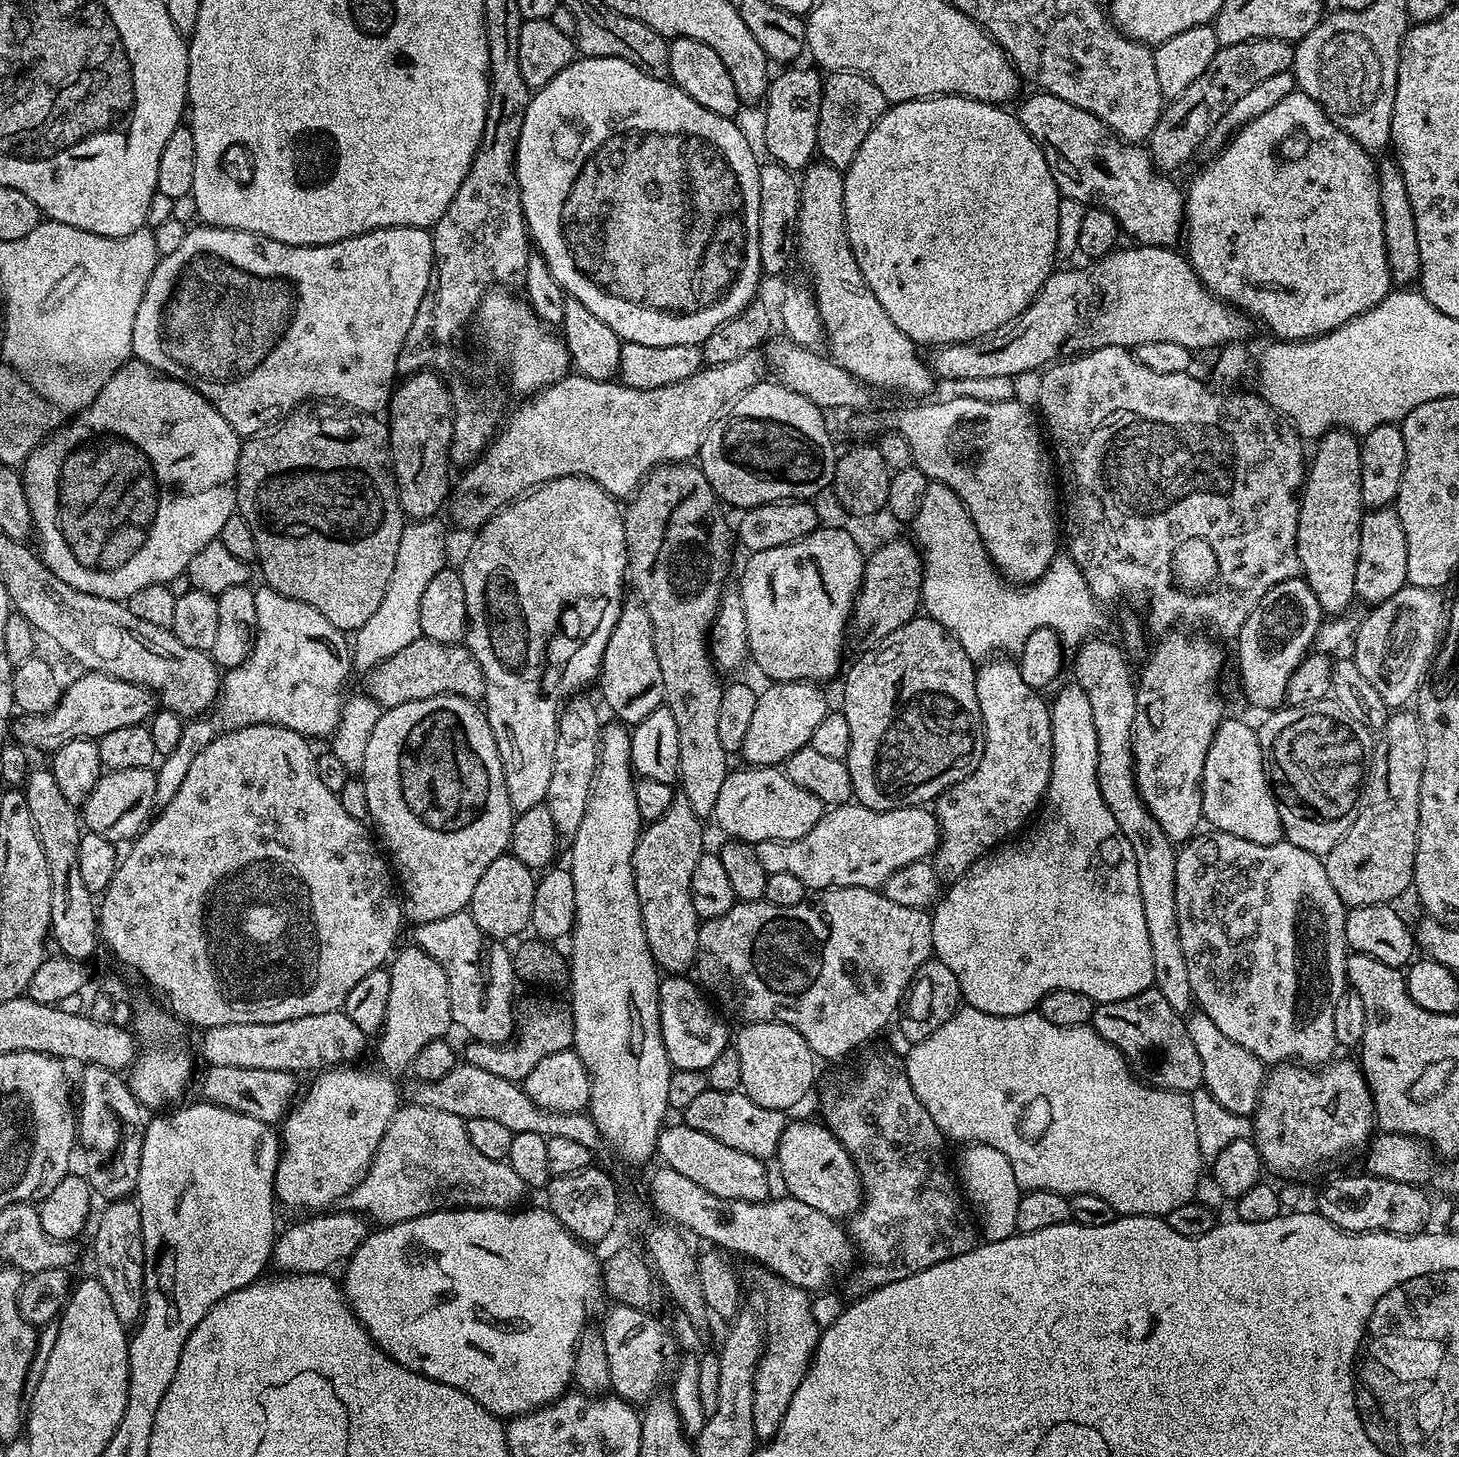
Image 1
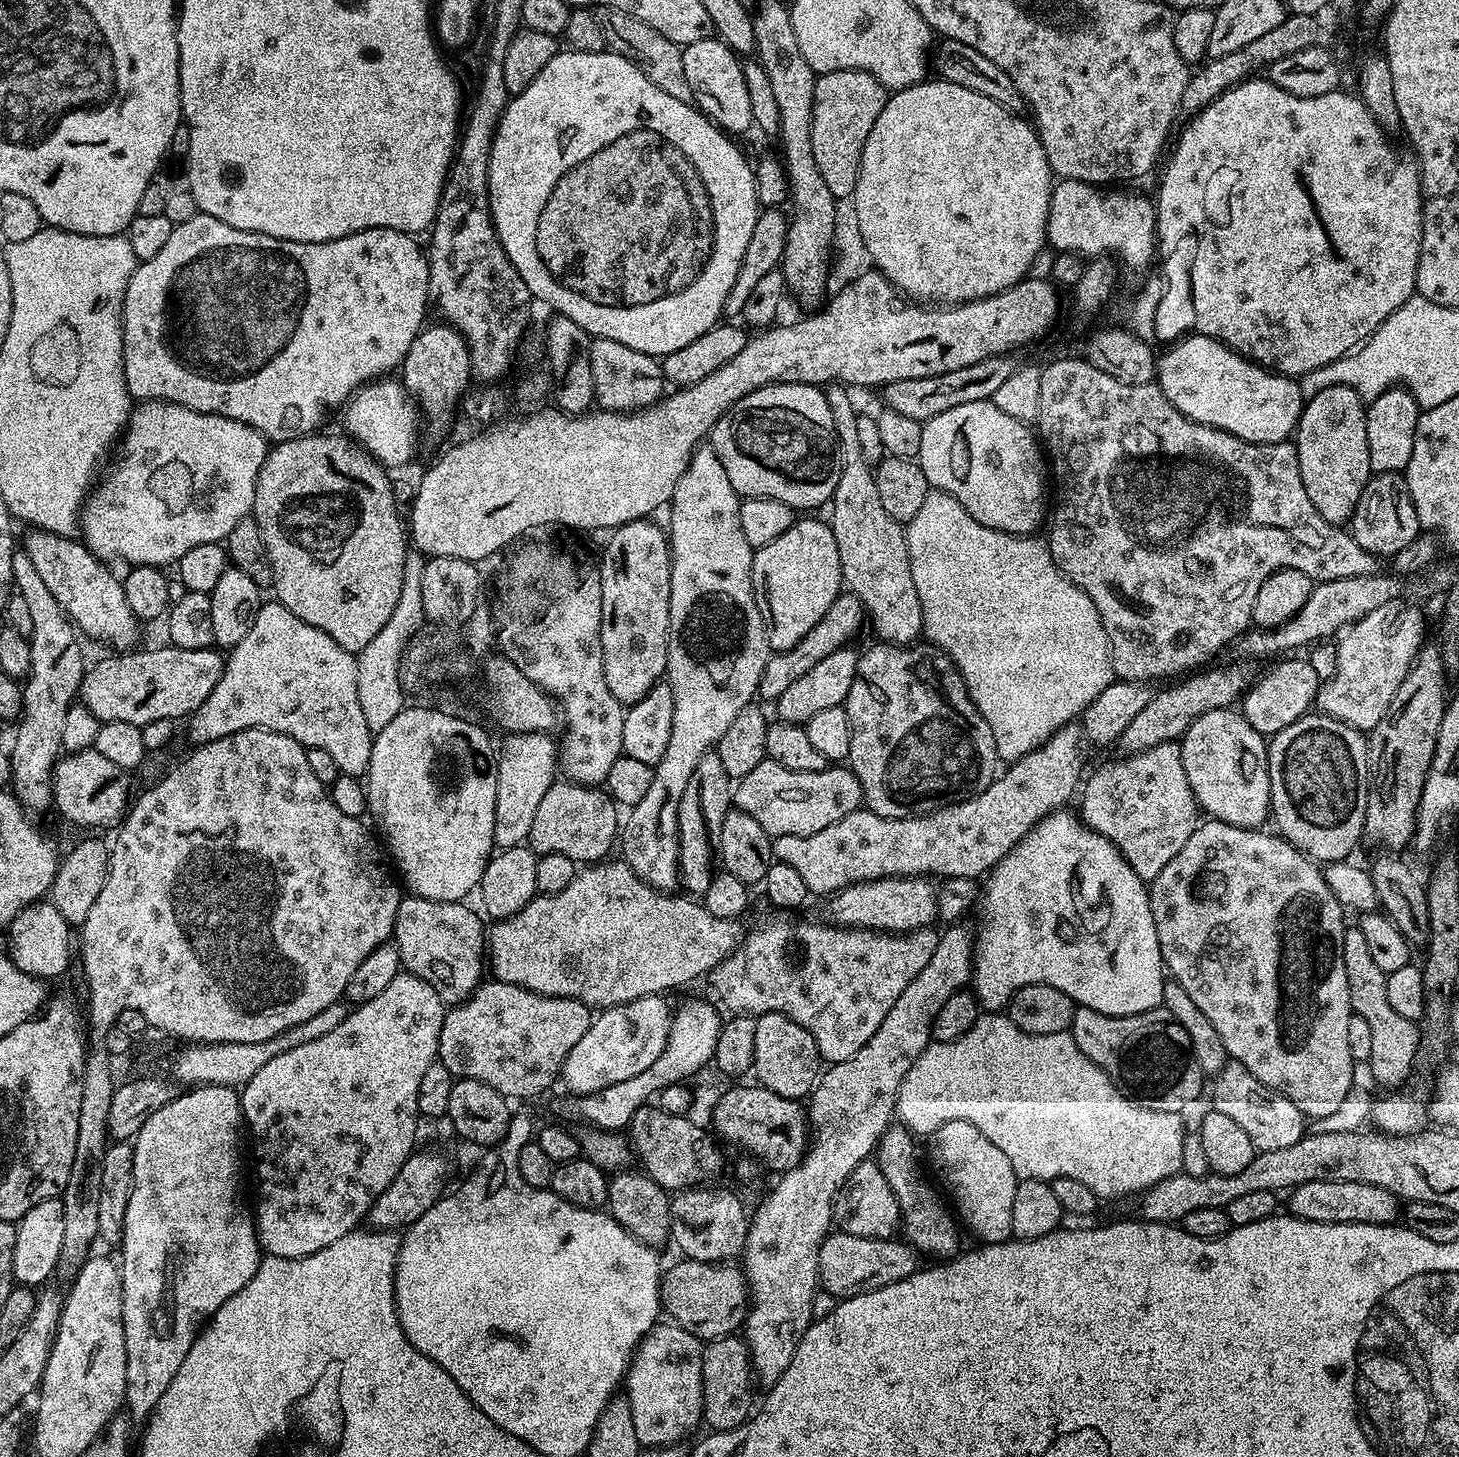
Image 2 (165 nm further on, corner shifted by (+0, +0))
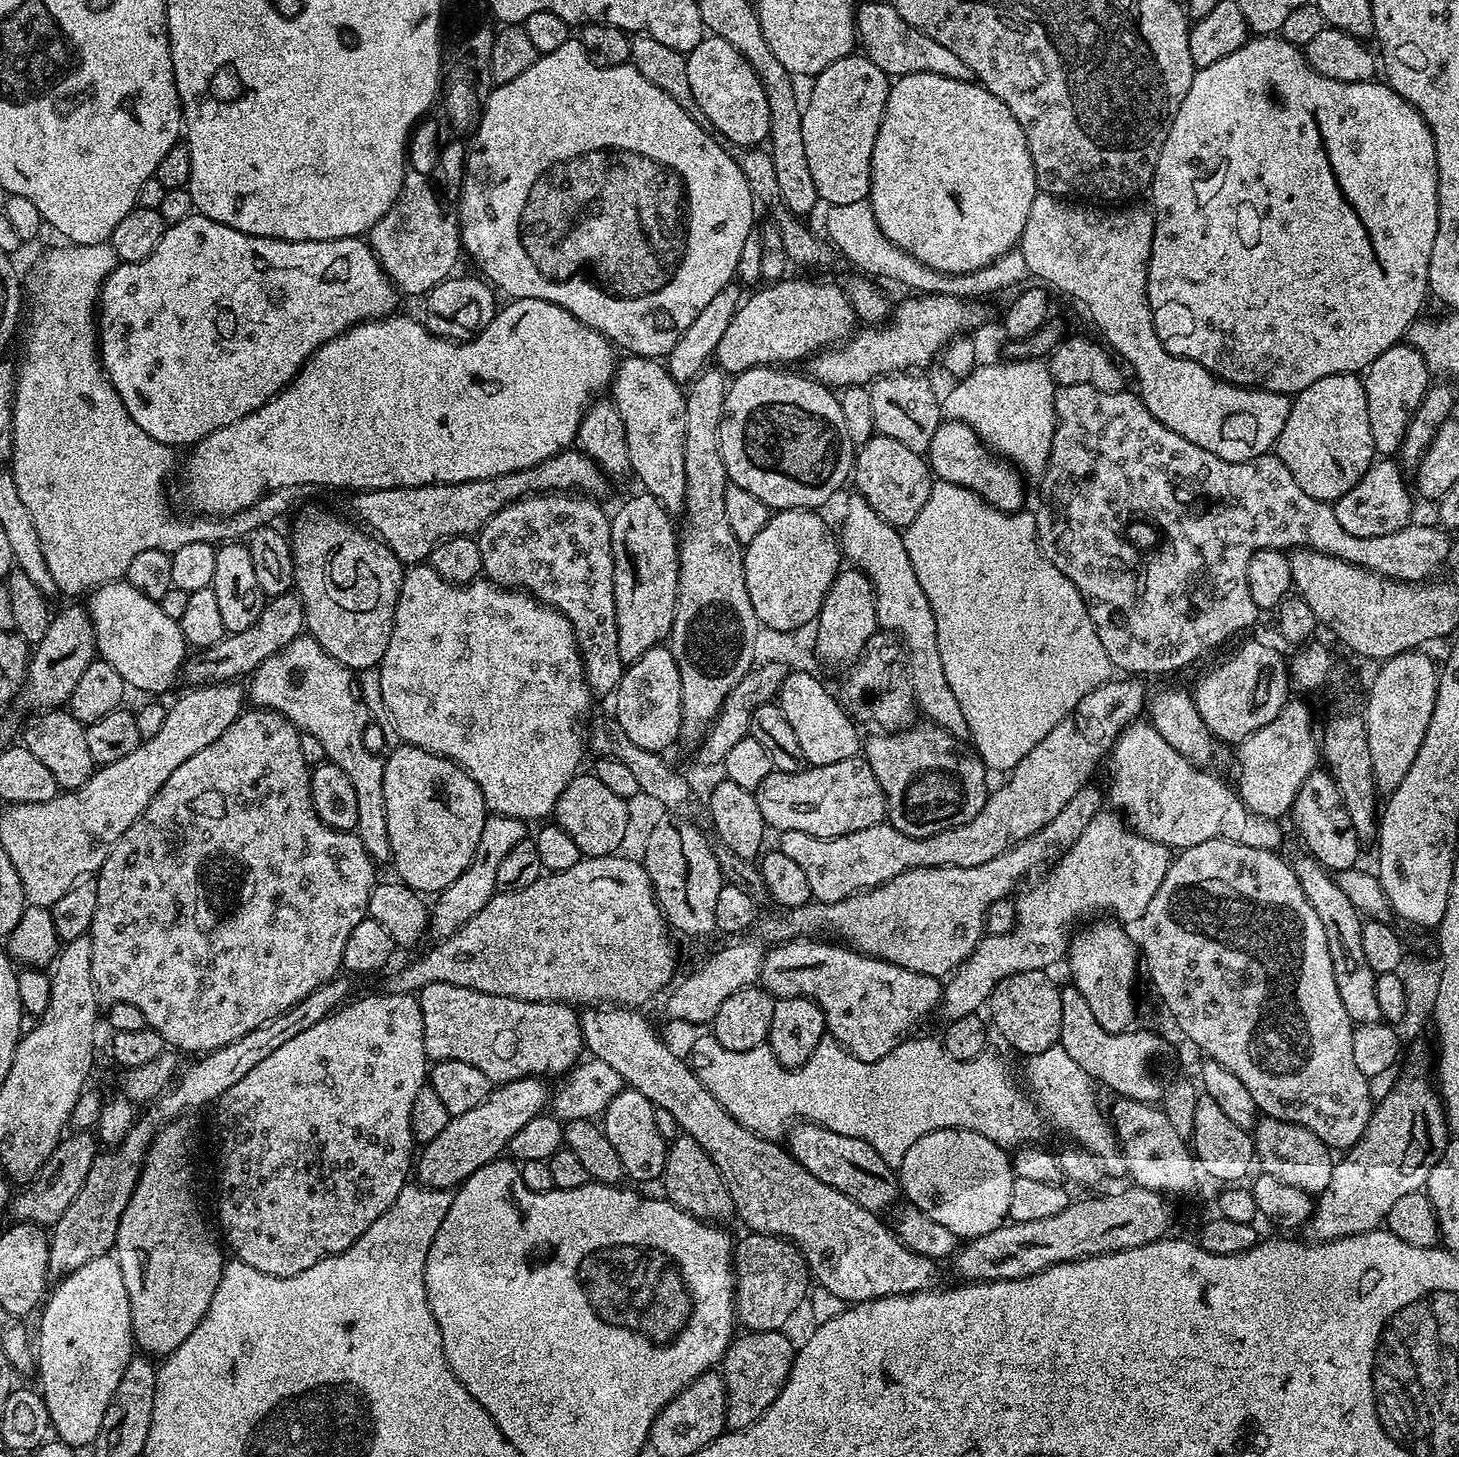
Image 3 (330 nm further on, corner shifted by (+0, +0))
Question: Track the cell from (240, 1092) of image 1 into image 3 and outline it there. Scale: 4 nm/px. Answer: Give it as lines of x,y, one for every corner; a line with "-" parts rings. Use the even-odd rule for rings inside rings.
76,1130
65,1135
61,1139
59,1146
54,1150
54,1154
50,1154
50,1158
46,1158
46,1162
40,1168
40,1173
36,1175
36,1178
29,1180
27,1184
19,1189
20,1192
17,1191
13,1195
10,1201
11,1215
16,1215
15,1219
20,1222
39,1224
41,1226
56,1224
58,1218
62,1218
62,1214
66,1214
66,1206
70,1206
70,1202
74,1202
78,1190
82,1190
82,1182
86,1182
86,1174
90,1174
90,1166
97,1154
98,1140
91,1131

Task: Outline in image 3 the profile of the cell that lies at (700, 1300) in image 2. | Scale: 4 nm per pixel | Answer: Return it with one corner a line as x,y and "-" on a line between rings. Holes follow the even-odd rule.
750,1232
746,1235
735,1243
733,1249
737,1321
747,1331
781,1331
809,1295
808,1264
788,1240
764,1232

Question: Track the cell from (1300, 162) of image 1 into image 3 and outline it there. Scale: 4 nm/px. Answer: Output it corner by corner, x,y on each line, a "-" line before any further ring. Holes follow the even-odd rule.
1264,34
1259,38
1249,39
1234,54
1226,54
1226,58
1218,58
1218,62
1210,62
1210,66
1197,68
1196,77
1190,82
1190,90
1186,90
1186,98
1182,98
1182,106
1178,106
1178,114
1174,114
1174,122
1166,134
1166,142
1162,146
1162,154
1158,154
1158,166
1152,175
1150,193
1152,192
1151,211
1156,217
1152,249
1148,263
1148,305
1152,311
1152,321
1156,337
1162,346
1175,356
1198,362
1206,366
1220,380
1231,384
1239,384
1242,388
1259,388
1265,392
1283,392
1295,394
1306,390
1306,386
1314,386
1318,378
1330,378
1330,374
1346,374
1347,372
1363,373
1372,365
1374,358
1390,346
1401,343
1407,337
1412,323
1421,315
1424,299
1429,299
1428,275
1430,274
1430,254
1434,250
1434,238
1438,234
1438,158
1434,150
1434,138
1430,126
1422,118
1422,114
1406,98
1402,98
1379,82
1338,82
1334,78
1326,78
1318,74
1308,65
1307,58
1297,45
1286,42
1276,34

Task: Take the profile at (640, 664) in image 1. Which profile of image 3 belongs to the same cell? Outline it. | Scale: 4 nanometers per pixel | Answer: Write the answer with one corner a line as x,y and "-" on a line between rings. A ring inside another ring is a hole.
648,492
639,495
630,497
611,517
618,654
625,665
633,664
646,650
663,645
671,637
680,573
673,517

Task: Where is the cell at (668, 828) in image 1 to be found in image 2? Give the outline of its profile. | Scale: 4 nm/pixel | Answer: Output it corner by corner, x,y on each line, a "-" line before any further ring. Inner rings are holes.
710,446
696,449
690,458
670,501
666,535
670,541
672,573
670,574
670,630
668,631
668,671
666,683
674,694
674,726
666,754
653,767
650,790
625,815
618,836
625,864
652,888
672,890
680,884
680,843
678,842
678,802
686,790
698,762
726,734
730,722
757,699
760,679
768,665
770,649
766,626
758,610
752,585
754,549
742,538
742,521
738,519
741,497
730,486
718,454

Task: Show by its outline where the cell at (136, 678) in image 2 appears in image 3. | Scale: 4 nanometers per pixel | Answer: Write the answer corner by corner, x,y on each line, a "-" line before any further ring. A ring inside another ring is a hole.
295,594
273,596
265,603
262,614
258,622
254,622
254,626
235,634
225,635
224,639
214,646
199,649
195,654
189,655
184,661
183,679
188,679
189,685
199,686
223,684
247,677
262,662
266,662
270,654
282,650
282,646
301,636
304,631
304,607
300,597

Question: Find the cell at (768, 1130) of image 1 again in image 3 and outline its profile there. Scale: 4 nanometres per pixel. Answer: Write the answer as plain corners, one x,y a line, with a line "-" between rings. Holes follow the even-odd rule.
796,1122
787,1129
786,1147
803,1168
818,1178
818,1182
834,1186
834,1190
846,1194
846,1198
858,1202
858,1206
866,1210
883,1213
887,1204
895,1202
896,1192
898,1196
897,1173
863,1138
850,1138
834,1130
826,1130
821,1124

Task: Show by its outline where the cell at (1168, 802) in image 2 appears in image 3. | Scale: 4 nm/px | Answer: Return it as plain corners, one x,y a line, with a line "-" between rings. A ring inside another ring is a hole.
1112,810
1097,812
1096,817
1086,826
1086,830
1082,830
1078,840
1045,871
1049,872
1033,888
1015,893
1016,929
1013,932
1004,932
1001,936
985,935
970,954
970,958
966,958
956,967
955,972
947,977
942,988
942,1012
944,1008
945,1017
953,1020
976,1012
979,1004
981,1007
992,995
998,982
1002,982
1002,978
1010,978
1010,974
1022,974
1026,970
1043,972
1051,969
1051,964
1056,964
1059,960
1061,963
1068,951
1070,933
1073,931
1072,923
1083,916
1095,917
1099,908
1105,908
1109,917
1115,918
1125,926
1135,925
1142,918
1146,906
1150,906
1150,898
1154,898
1158,886
1162,886
1162,878
1166,878
1166,870
1173,859
1168,845
1159,844
1147,836
1140,835
1129,827
1123,815

